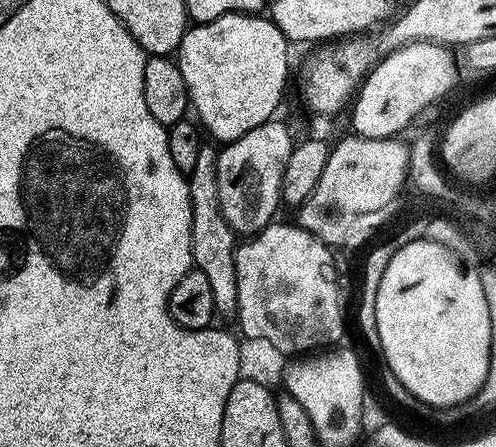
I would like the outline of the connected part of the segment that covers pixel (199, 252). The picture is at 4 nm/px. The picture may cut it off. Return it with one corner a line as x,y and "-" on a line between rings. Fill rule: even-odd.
203,145
200,149
199,158
196,159
196,168
193,173
189,174
190,182
189,195
192,199
192,243
193,243
193,259
195,268
204,272
208,283
211,284
212,303
215,310
219,314
230,313
230,315
238,312
238,292
236,291
236,269
235,255
237,253
238,241
236,234
227,220
223,217
223,211
219,201
219,185
218,185
218,156
215,146

